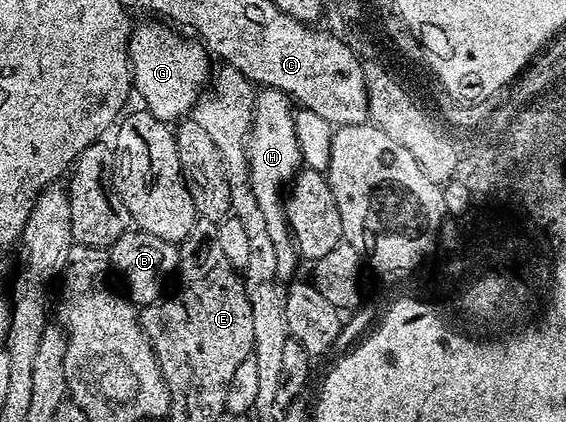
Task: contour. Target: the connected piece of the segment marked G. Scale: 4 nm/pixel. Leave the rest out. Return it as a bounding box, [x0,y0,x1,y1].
[128,22,210,122]

